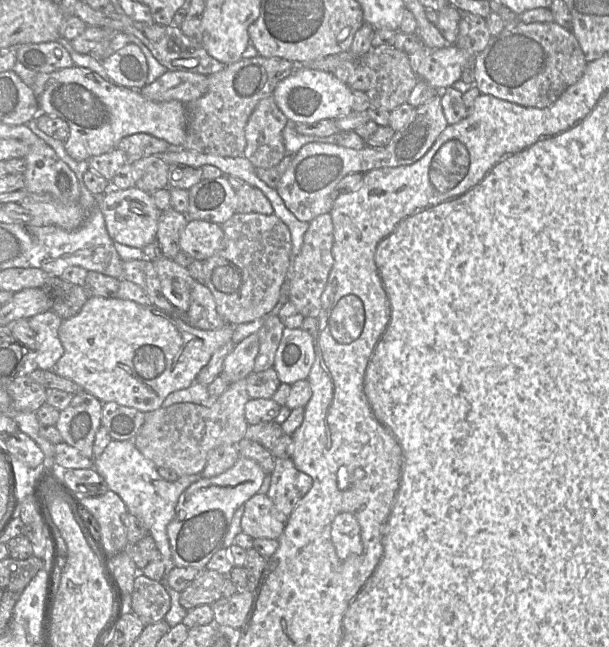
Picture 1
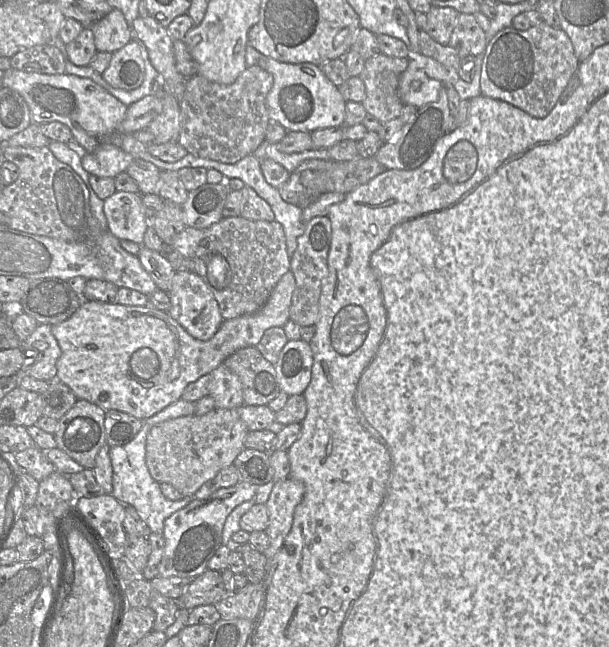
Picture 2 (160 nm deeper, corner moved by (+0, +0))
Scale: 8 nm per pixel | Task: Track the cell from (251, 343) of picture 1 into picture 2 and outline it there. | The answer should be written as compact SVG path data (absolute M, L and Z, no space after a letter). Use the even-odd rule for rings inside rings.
M224 364L219 365L209 375L208 395L214 399L215 408L232 409L245 405L240 379Z

